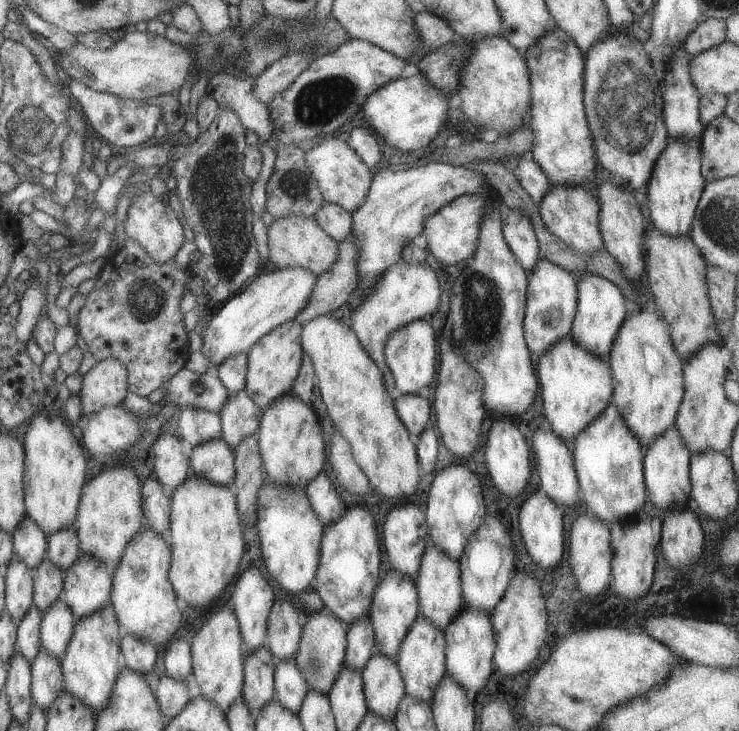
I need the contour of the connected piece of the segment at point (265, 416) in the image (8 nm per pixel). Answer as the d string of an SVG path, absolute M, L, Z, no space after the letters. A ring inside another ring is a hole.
M290 392L270 401L261 414L257 430L260 454L268 479L279 485L286 483L291 487L305 488L307 482L322 471L327 459L322 428L312 405L298 395Z

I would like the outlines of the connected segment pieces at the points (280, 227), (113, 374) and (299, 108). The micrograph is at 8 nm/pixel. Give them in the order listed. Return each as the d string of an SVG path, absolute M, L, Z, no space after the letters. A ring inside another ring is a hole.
M284 215L283 218L274 219L272 224L267 227L269 260L280 267L302 267L312 271L318 276L322 271L331 269L338 258L338 243L312 217L304 215Z
M103 358L83 376L81 391L82 410L93 413L106 405L123 405L129 391L127 368L117 358Z
M350 38L333 53L310 62L294 82L268 105L273 134L280 144L297 146L302 140L322 140L361 111L363 102L382 85L400 76L407 61L371 42Z

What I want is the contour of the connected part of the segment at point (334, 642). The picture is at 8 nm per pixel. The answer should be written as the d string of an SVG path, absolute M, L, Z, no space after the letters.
M321 609L319 612L312 612L312 614L308 615L304 623L302 638L300 639L299 647L295 654L297 663L304 673L310 688L316 689L318 692L325 692L328 695L331 684L336 680L345 662L347 653L347 625L334 613L328 614L324 609Z

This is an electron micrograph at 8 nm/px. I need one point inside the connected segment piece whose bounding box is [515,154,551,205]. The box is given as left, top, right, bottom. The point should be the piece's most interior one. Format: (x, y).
(533, 179)

